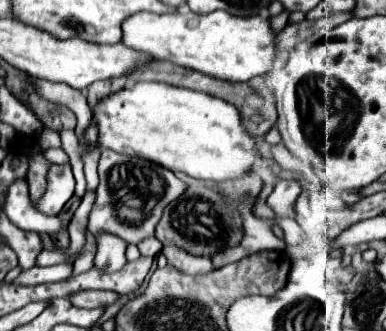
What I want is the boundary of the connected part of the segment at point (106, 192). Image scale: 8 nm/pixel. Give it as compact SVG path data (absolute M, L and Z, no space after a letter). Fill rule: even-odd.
M104 149L100 155L98 175L100 175L100 185L96 189L96 201L88 219L88 231L94 235L94 239L100 233L110 233L124 239L126 243L138 245L140 241L154 235L154 227L160 219L164 205L168 205L170 201L180 197L180 193L184 193L184 183L166 167L138 157L120 155L108 149ZM122 207L136 209L142 213L138 215L138 219L116 219L116 213Z

